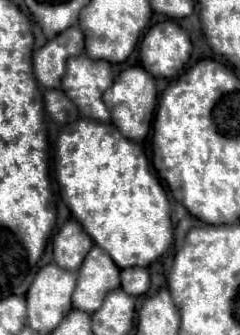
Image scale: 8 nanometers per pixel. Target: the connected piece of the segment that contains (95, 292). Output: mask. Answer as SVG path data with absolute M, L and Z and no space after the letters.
M94 245L78 271L78 283L72 295L72 305L76 309L84 309L86 313L94 313L96 309L100 309L106 293L118 287L120 287L118 265L112 261L112 257L108 257L104 249Z

